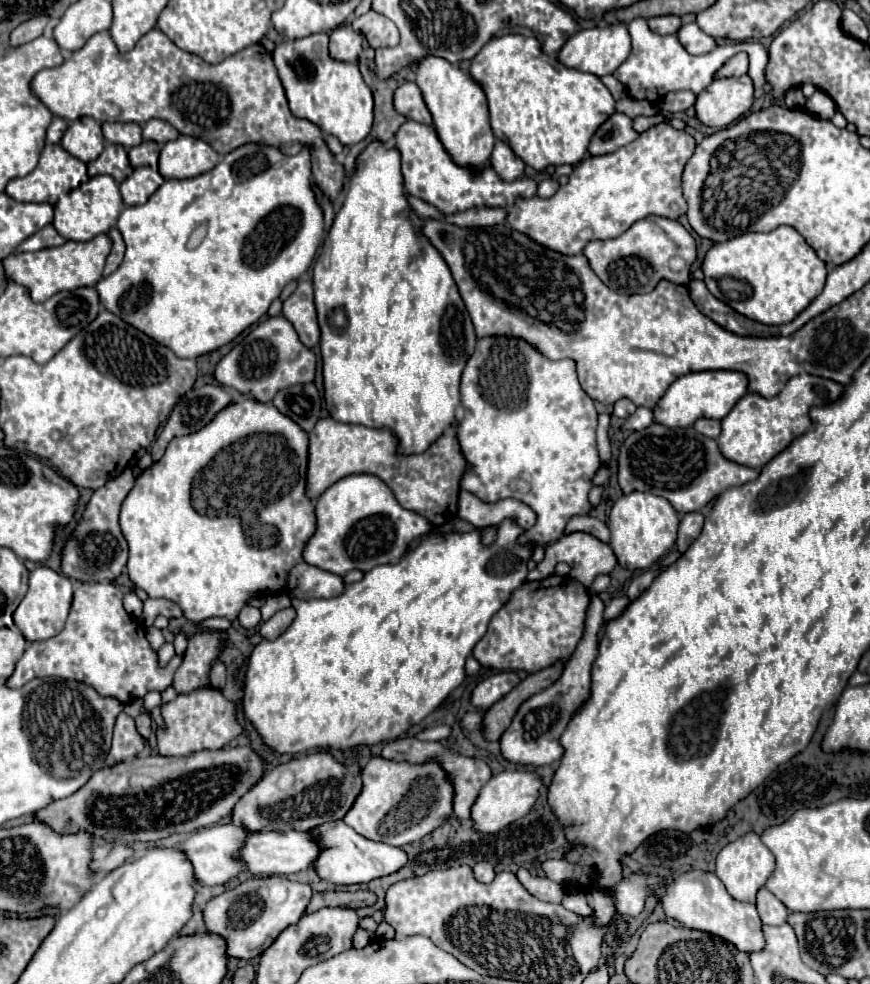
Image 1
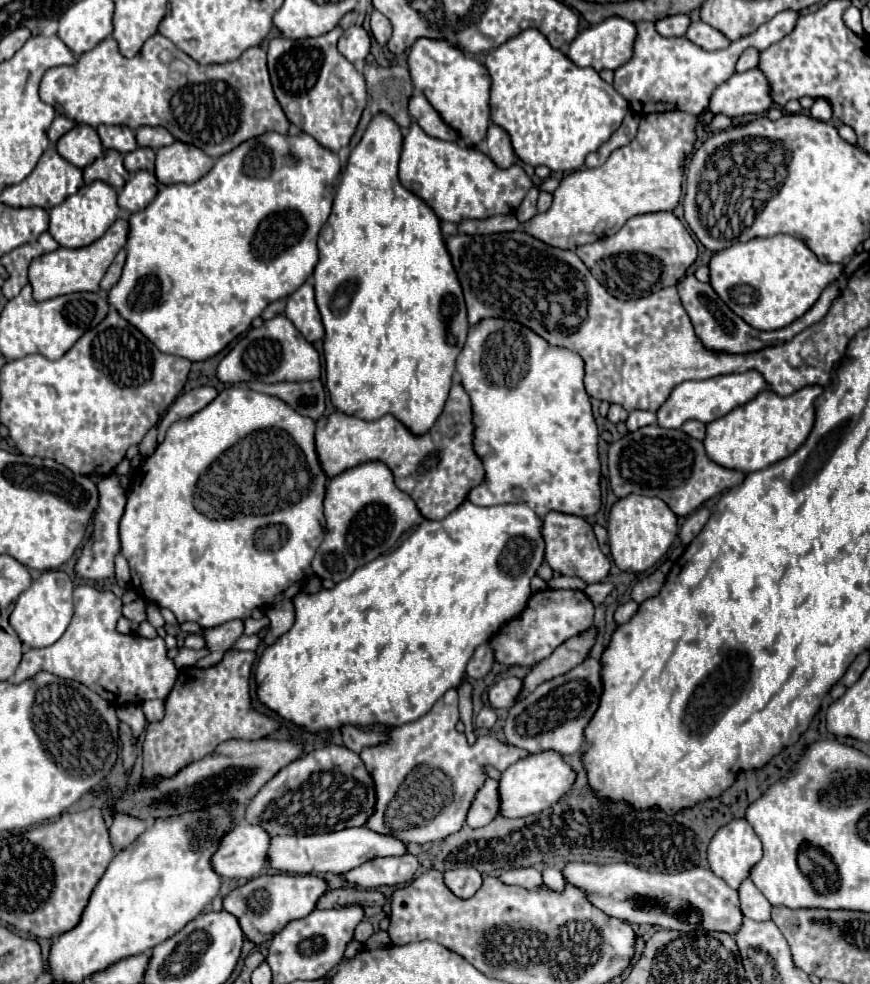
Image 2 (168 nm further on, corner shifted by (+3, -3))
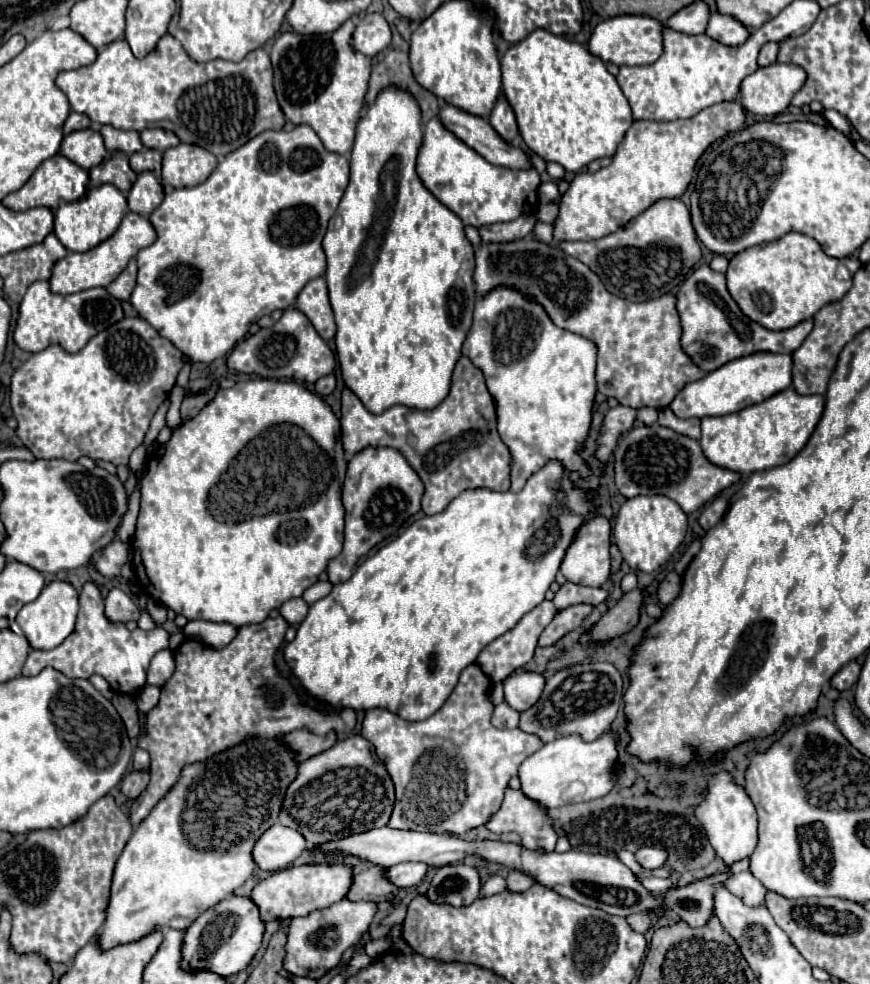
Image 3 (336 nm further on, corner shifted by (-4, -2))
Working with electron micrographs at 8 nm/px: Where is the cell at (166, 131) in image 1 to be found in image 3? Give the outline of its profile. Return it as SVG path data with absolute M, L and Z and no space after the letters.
M144 129L140 133L140 139L146 147L158 149L158 151L166 151L168 147L174 147L180 143L180 139L172 131L164 131L164 129Z

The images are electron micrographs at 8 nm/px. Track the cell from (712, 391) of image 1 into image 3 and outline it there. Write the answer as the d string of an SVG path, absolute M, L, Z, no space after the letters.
M754 353L750 357L734 359L714 371L710 371L706 377L688 383L678 397L670 403L670 409L680 419L690 417L716 417L716 415L728 415L736 413L744 407L762 403L764 399L784 391L792 383L792 359L790 355L778 355L778 353Z

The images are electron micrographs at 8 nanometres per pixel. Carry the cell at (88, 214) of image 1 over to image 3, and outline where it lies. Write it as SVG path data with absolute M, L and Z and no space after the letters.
M110 183L90 189L82 199L60 205L54 213L54 233L68 251L88 251L108 239L120 225L124 213L128 211L126 197Z

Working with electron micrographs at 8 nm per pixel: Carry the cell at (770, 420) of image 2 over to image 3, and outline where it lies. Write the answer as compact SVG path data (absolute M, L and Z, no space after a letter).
M790 387L738 413L730 413L724 417L704 417L700 445L706 457L710 457L710 461L714 461L714 465L718 467L738 473L766 471L788 463L802 451L810 435L814 433L822 411L822 395L798 395Z

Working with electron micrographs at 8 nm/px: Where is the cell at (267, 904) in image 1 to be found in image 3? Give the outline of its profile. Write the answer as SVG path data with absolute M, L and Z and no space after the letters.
M300 865L300 867L288 867L284 871L278 871L270 875L268 879L260 881L252 893L250 899L260 909L260 919L264 923L274 919L292 919L292 917L304 917L312 911L330 907L332 903L346 897L346 889L350 889L352 881L352 869L348 865Z

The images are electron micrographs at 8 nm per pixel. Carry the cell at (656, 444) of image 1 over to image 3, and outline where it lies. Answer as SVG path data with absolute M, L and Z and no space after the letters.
M658 423L634 427L620 439L614 451L616 487L624 497L636 495L664 495L676 501L684 513L692 513L714 499L720 491L740 481L740 473L710 463L696 439L680 435Z

